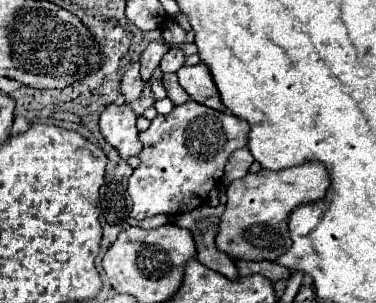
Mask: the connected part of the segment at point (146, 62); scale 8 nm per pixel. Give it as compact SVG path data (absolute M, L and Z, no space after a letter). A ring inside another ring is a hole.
M153 41L153 43L149 43L149 45L145 47L145 51L143 51L141 57L139 57L139 63L141 63L141 79L143 79L143 81L149 81L153 69L159 67L159 61L161 61L161 57L167 53L167 49L169 49L169 47L167 47L163 41Z

